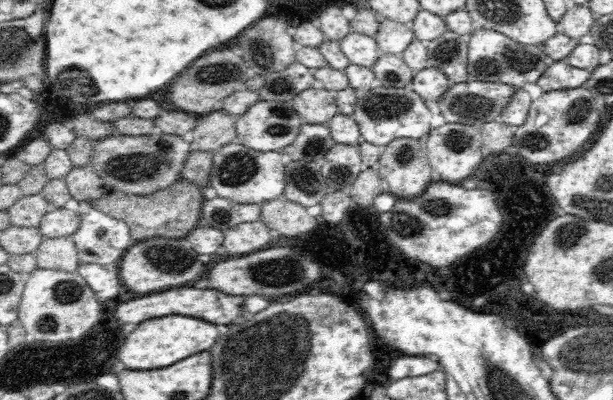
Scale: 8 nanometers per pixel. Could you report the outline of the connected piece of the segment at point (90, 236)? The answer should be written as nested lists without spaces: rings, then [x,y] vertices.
[[[78,201],[78,204],[76,214],[80,223],[78,230],[74,234],[70,234],[70,238],[76,245],[79,263],[116,266],[126,250],[134,244],[130,227],[124,221],[100,212],[89,201]]]

